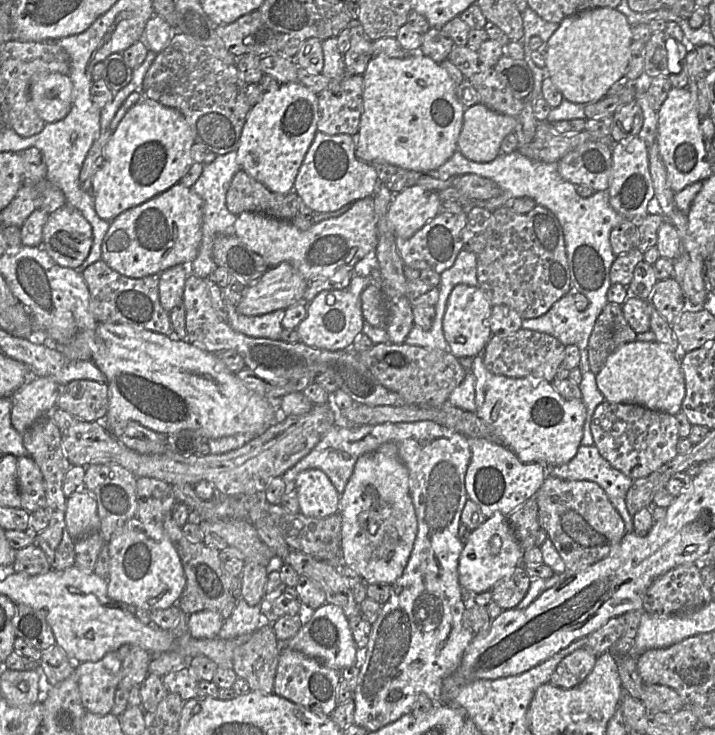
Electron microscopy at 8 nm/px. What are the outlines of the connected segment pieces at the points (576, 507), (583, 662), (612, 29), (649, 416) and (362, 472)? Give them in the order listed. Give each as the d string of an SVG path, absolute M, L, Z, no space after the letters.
M548 474L535 497L540 526L563 559L567 571L583 569L607 557L626 534L623 518L595 482L564 480Z
M581 647L565 656L551 675L549 684L571 689L582 683L592 671L597 655Z
M616 8L589 9L565 18L546 42L547 77L570 102L601 100L615 83L626 78L633 42L631 30L627 17Z
M631 403L599 404L593 414L590 429L594 445L614 468L632 479L644 478L678 455L680 438L675 415L651 410Z
M384 444L378 450L360 456L341 494L329 477L319 469L300 472L295 480L294 491L298 498L300 513L307 517L327 518L338 512L341 514L342 564L357 572L363 582L367 585L379 582L392 584L402 575L414 546L418 523L410 493L408 469L400 460L395 444Z

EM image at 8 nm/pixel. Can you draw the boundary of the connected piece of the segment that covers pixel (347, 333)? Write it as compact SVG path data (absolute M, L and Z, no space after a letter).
M351 274L350 283L346 288L320 292L307 304L307 316L296 328L300 341L310 347L328 351L351 350L355 338L362 333L365 323L361 308L361 294L373 283L371 276Z

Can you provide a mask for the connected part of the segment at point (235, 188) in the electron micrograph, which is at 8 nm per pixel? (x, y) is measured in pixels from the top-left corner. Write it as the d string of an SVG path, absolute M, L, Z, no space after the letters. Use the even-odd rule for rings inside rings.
M240 169L226 193L226 207L232 214L261 213L279 220L294 220L301 199L295 192L278 194Z

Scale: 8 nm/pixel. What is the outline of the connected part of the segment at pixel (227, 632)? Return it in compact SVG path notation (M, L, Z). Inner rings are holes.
M239 597L232 614L224 621L218 638L230 640L251 634L258 629L260 614L259 606L250 606Z

